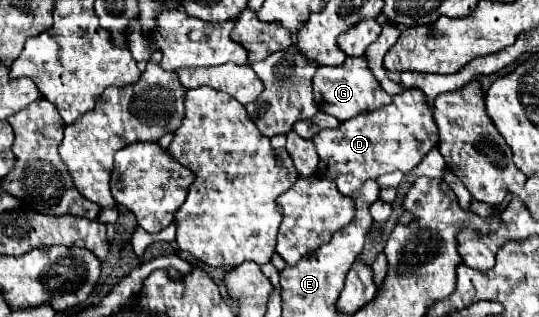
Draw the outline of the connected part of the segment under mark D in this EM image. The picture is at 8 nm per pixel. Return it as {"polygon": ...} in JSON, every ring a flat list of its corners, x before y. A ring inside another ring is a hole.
{"polygon":[[408,89,392,97,392,103,372,113,364,113,340,123,336,129,322,129,312,137,320,163,318,169,334,177,340,193,352,195,368,179,378,179,390,171,412,171,422,157,436,147,438,129,432,111,420,89]]}

